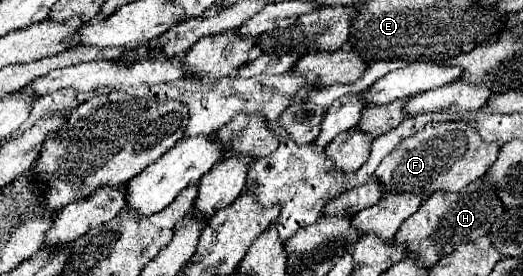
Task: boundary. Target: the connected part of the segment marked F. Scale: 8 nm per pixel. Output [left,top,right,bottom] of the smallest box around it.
[374,121,498,197]

